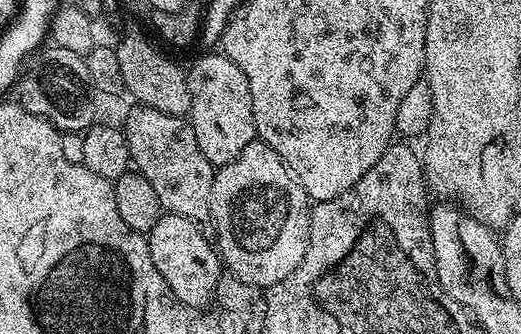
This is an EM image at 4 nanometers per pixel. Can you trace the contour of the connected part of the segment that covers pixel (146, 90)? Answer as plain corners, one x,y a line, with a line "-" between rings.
139,35
117,40
114,48
127,96
132,96
137,106
145,105
154,111
162,111
175,117
184,117
189,112
190,91
183,68
180,70
166,54
159,53
150,42
143,41

